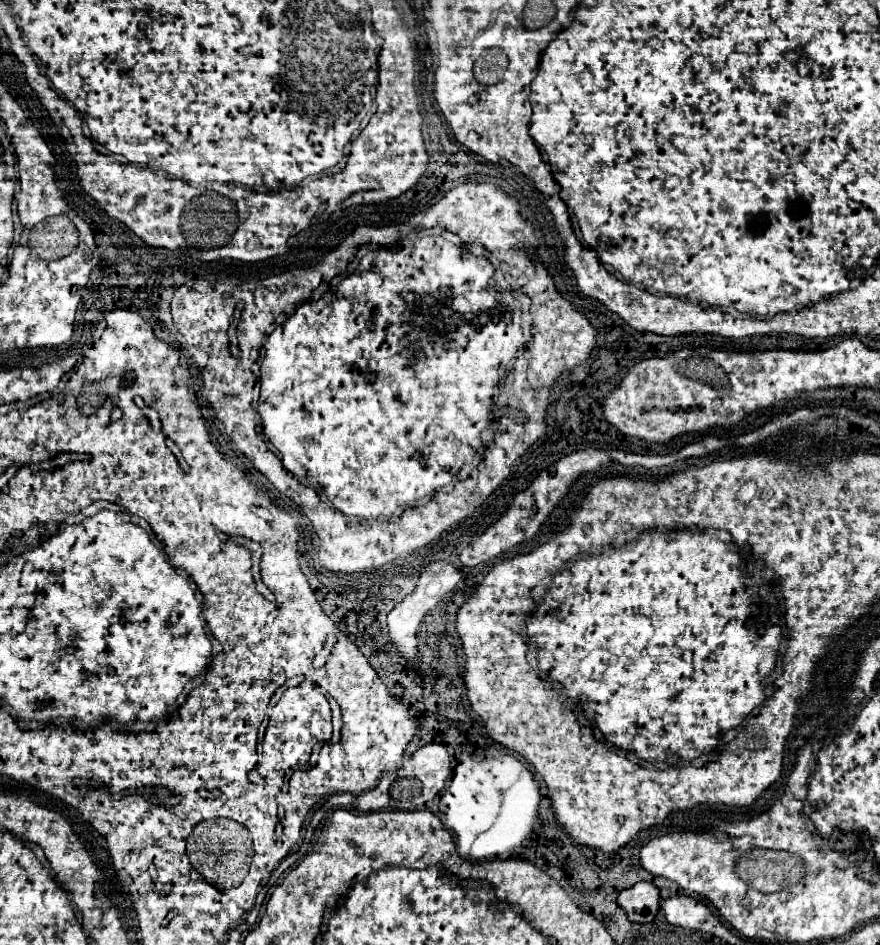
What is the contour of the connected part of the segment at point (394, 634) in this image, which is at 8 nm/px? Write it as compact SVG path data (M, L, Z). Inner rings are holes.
M432 562L424 568L416 590L404 600L400 602L390 614L388 614L388 630L392 644L396 646L396 650L406 658L406 660L418 660L418 626L422 622L422 618L426 616L428 610L432 610L448 592L452 592L456 588L456 584L460 582L462 574L448 562Z

